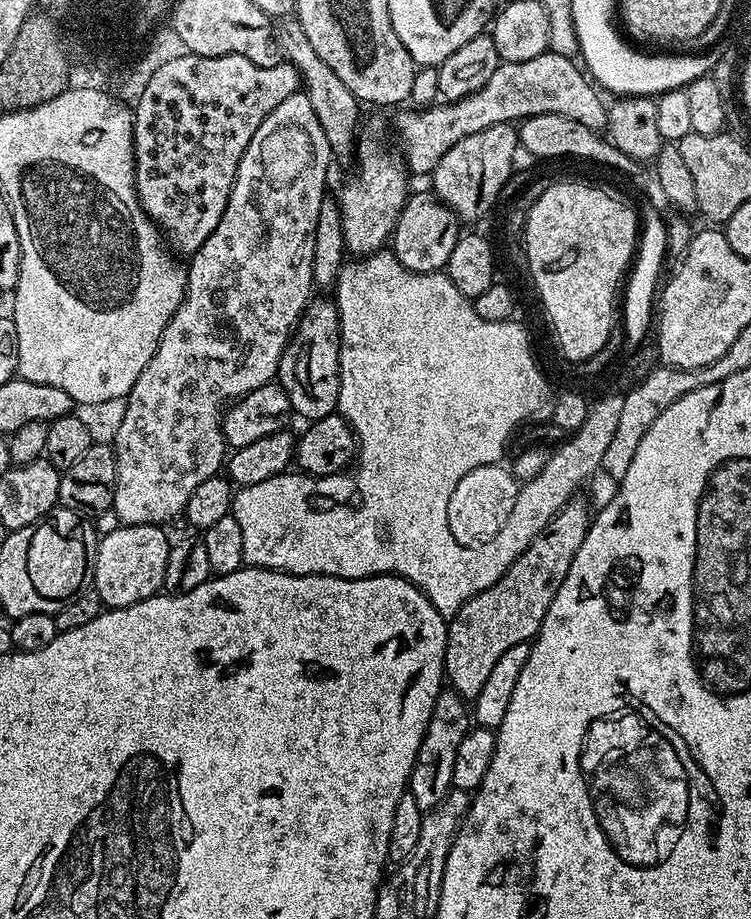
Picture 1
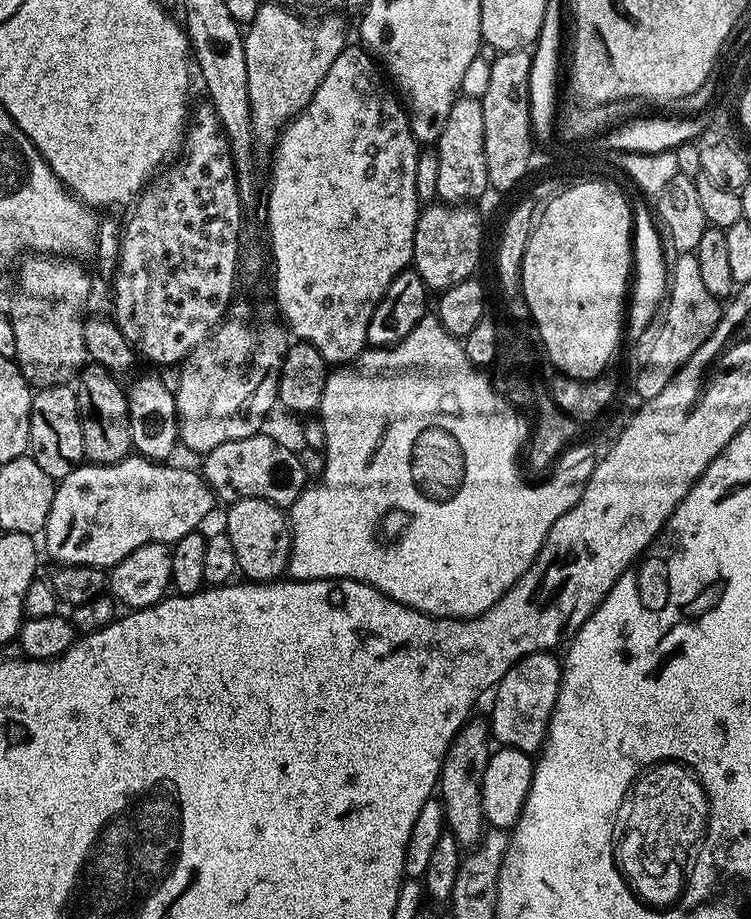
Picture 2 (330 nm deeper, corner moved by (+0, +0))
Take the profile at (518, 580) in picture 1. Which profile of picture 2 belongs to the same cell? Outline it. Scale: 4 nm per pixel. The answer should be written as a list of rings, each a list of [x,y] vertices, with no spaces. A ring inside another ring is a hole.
[[[473,719],[465,723],[452,739],[438,781],[438,796],[444,805],[444,823],[450,835],[461,846],[475,846],[484,838],[486,821],[482,808],[482,774],[490,755],[490,728],[487,723]]]

